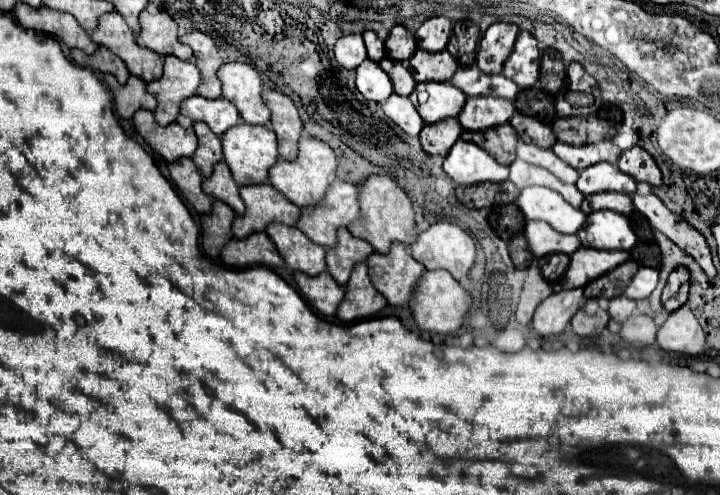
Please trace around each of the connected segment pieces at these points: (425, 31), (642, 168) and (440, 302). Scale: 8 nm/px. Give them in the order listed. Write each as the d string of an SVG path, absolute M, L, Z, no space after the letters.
M438 16L438 18L428 18L418 30L416 30L416 44L418 48L426 52L442 52L448 44L452 32L452 24L448 18Z
M634 146L626 152L622 152L622 156L618 160L618 168L622 172L626 172L628 176L632 176L634 180L644 180L652 186L662 184L662 174L660 174L654 158L644 148Z
M444 270L424 272L416 282L416 288L410 300L410 310L418 328L426 332L438 332L438 334L456 332L462 326L462 318L470 306L472 306L470 294Z

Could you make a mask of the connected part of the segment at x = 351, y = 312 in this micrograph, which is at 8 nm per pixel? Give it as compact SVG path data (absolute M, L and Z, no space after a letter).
M358 262L350 280L344 286L344 302L340 302L336 316L342 322L358 322L378 314L386 306L386 298L372 286L368 266Z

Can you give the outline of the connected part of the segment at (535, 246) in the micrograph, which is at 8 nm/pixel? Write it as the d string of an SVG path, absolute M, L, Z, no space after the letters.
M530 220L524 228L524 236L528 240L530 250L538 258L554 252L572 254L580 248L580 238L576 234L560 234L558 230L552 230L552 226L540 220Z

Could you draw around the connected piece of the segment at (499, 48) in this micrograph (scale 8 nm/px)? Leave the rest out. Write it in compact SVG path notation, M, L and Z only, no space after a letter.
M504 22L492 24L480 40L480 50L476 56L478 68L486 74L502 72L502 66L508 54L512 52L516 36L518 36L518 26L504 24Z

